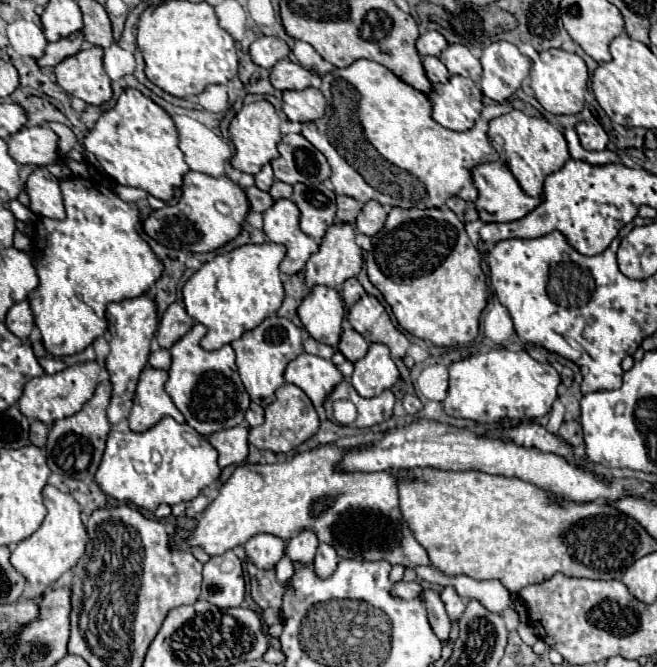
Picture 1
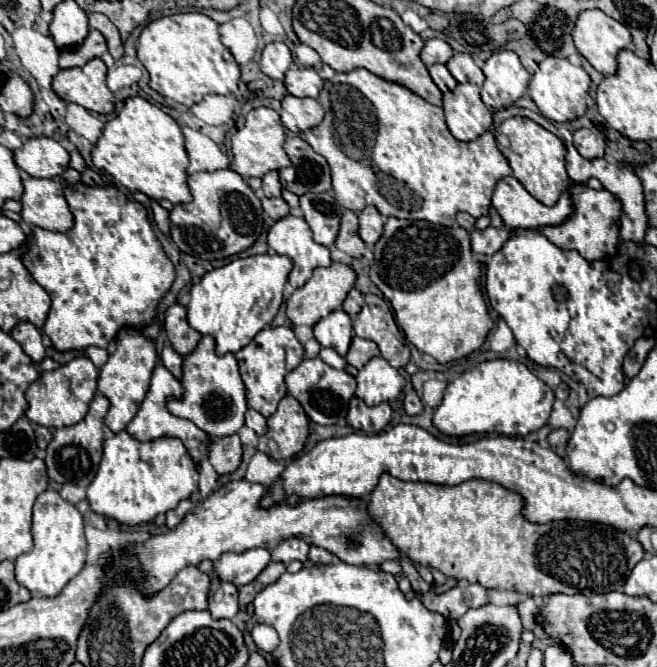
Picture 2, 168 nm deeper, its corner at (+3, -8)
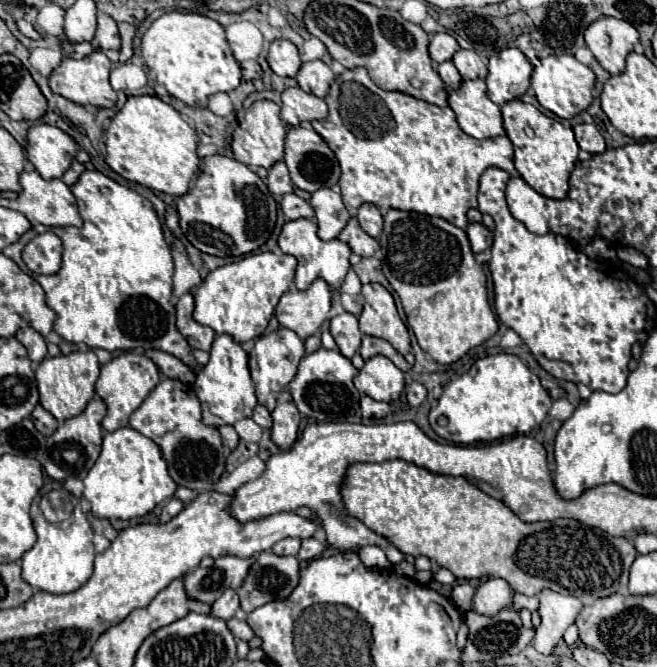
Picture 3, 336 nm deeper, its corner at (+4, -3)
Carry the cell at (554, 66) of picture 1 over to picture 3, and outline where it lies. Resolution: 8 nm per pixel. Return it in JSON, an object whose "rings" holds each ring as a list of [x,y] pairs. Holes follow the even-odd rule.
{"rings":[[[548,56],[540,60],[540,66],[532,72],[532,90],[546,110],[556,114],[558,118],[572,118],[580,112],[584,112],[592,104],[592,88],[594,88],[596,76],[594,72],[578,62],[574,56]]]}

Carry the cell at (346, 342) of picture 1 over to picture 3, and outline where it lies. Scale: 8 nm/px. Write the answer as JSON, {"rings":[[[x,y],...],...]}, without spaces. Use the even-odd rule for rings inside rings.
{"rings":[[[364,336],[362,338],[362,346],[360,346],[360,354],[362,354],[362,358],[364,360],[368,360],[368,358],[372,358],[372,356],[378,356],[378,354],[382,354],[382,356],[386,356],[386,358],[390,358],[402,372],[408,372],[412,366],[404,360],[404,356],[390,344],[390,342],[386,342],[386,340],[382,340],[382,338],[374,338],[374,336]]]}

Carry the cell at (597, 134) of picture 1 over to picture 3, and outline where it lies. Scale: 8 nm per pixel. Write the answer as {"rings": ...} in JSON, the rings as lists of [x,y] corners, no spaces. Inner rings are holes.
{"rings":[[[576,124],[574,134],[576,134],[576,142],[578,142],[580,150],[584,150],[588,154],[602,154],[606,150],[604,136],[600,134],[600,130],[594,124]]]}

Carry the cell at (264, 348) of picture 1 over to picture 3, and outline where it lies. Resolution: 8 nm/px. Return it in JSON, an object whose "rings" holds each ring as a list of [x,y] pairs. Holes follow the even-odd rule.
{"rings":[[[278,328],[276,332],[262,336],[256,340],[250,354],[250,372],[252,380],[256,384],[256,396],[258,404],[266,406],[270,412],[276,408],[276,396],[290,384],[290,380],[298,372],[298,364],[304,356],[304,342],[288,328]]]}

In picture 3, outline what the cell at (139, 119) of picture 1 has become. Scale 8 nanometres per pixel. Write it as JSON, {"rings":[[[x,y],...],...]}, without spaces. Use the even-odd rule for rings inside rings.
{"rings":[[[130,96],[106,130],[106,164],[126,180],[180,196],[188,192],[190,180],[200,170],[196,146],[196,132],[170,104],[156,96]]]}

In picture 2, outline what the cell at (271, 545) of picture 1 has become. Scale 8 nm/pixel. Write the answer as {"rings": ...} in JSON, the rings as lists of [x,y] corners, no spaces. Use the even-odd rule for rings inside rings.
{"rings":[[[255,547],[245,553],[225,553],[215,565],[215,573],[221,579],[239,585],[251,583],[271,561],[271,551],[265,547]]]}

